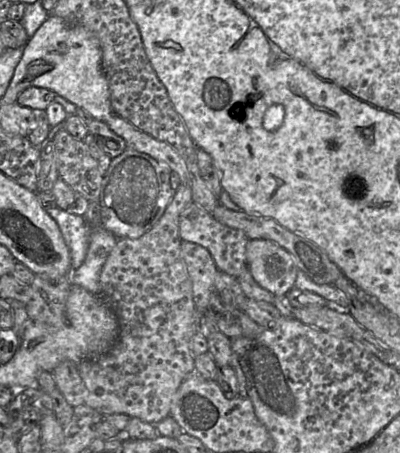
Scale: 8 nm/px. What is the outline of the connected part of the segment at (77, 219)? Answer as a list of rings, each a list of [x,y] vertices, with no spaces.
[[[46,208],[47,213],[56,221],[71,257],[71,271],[83,263],[89,246],[90,226],[83,215],[71,214],[66,210]]]

